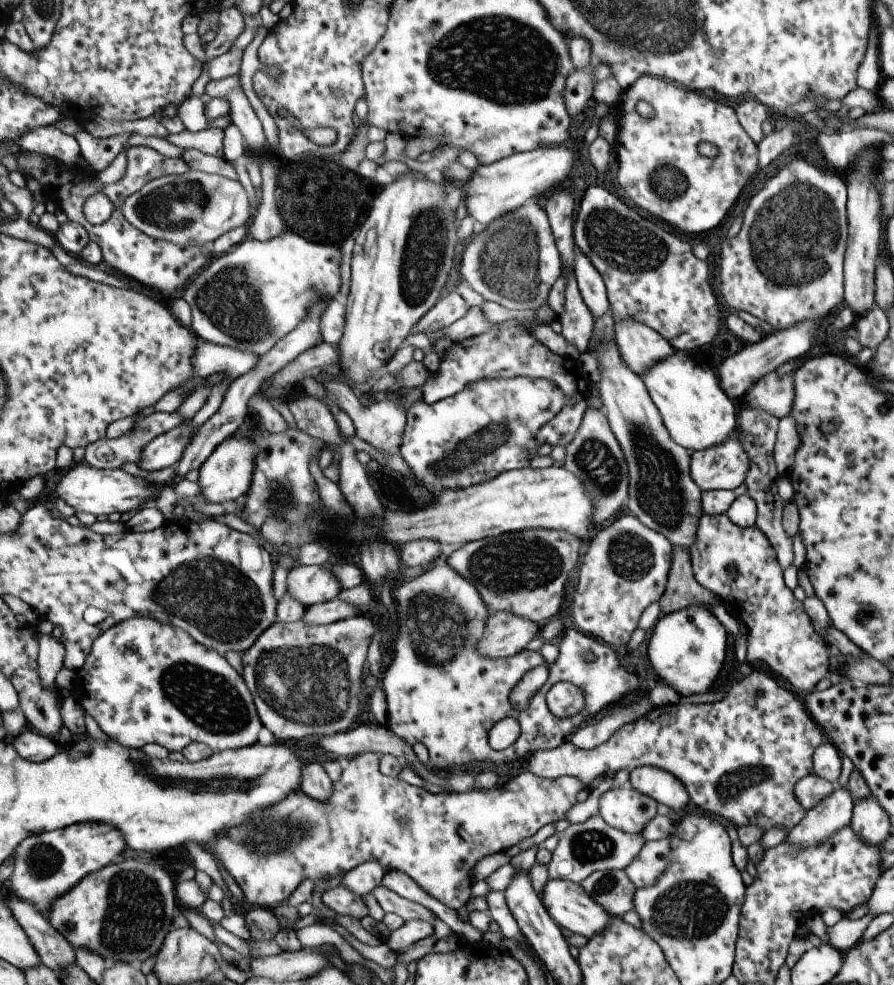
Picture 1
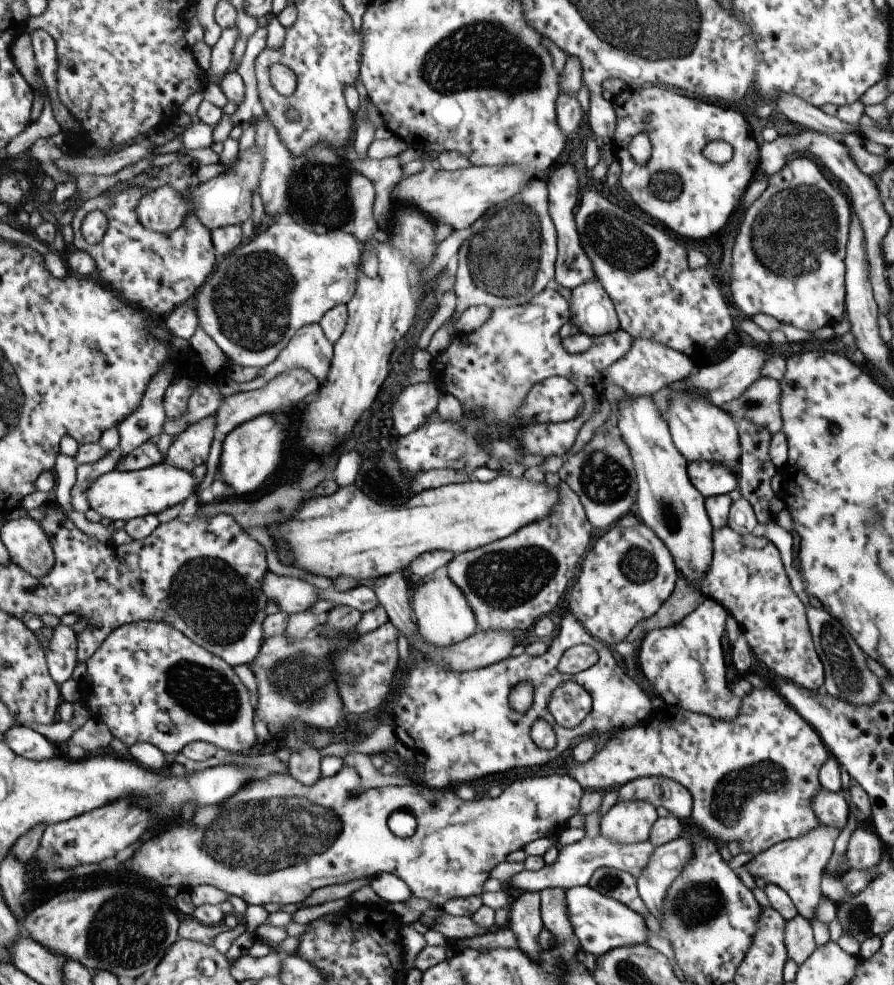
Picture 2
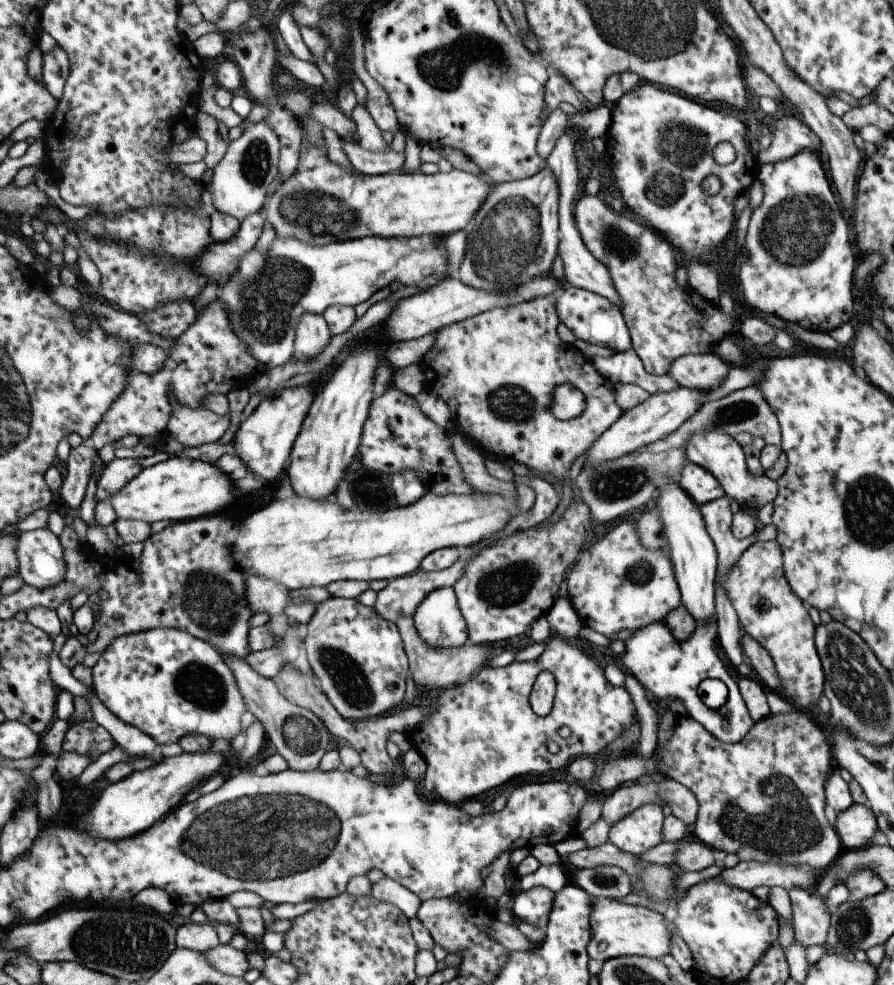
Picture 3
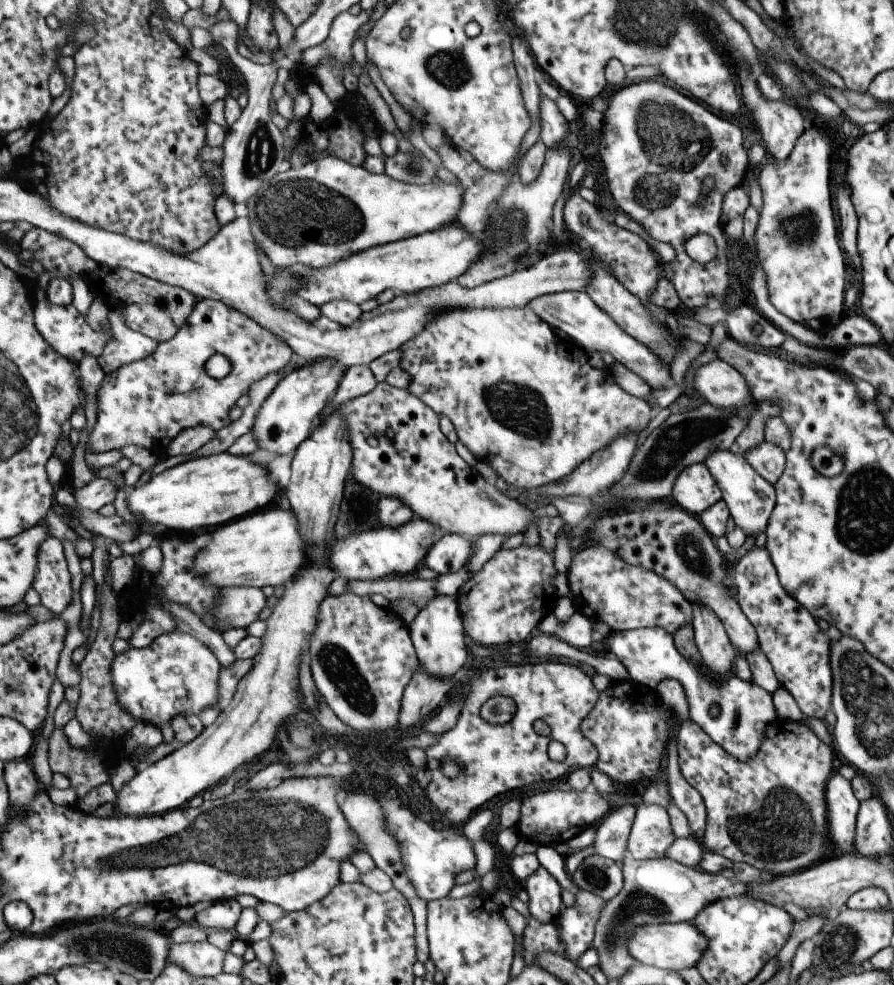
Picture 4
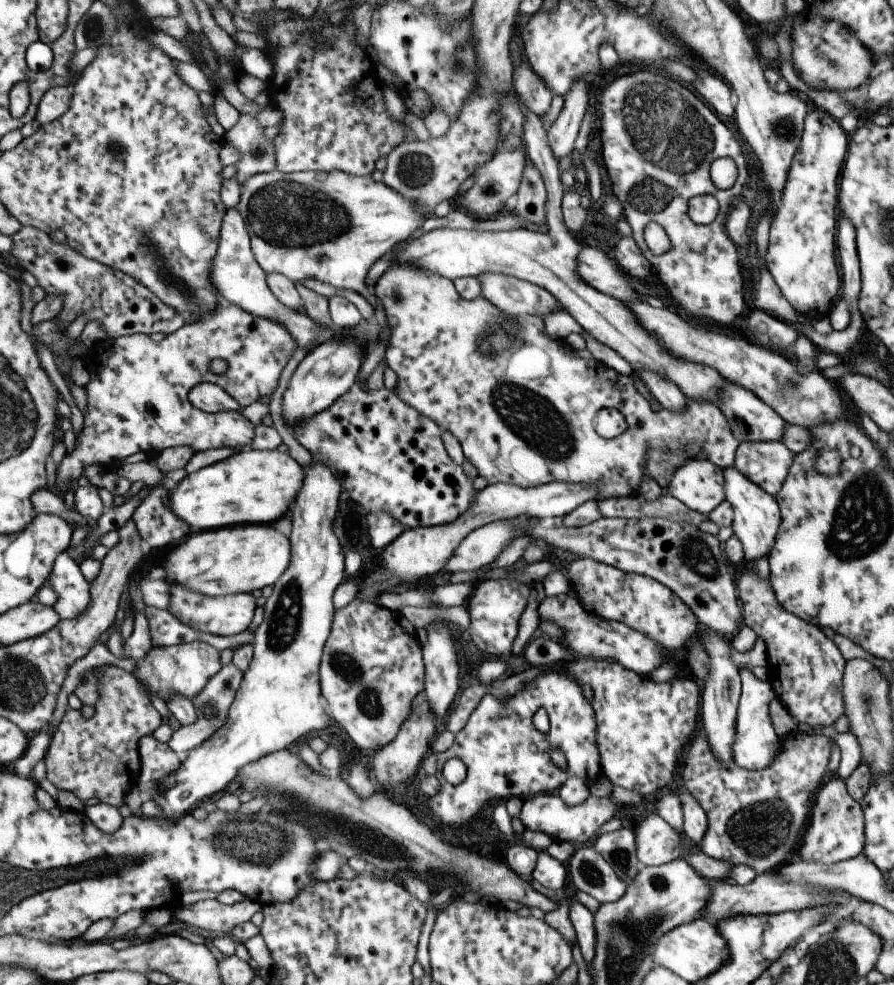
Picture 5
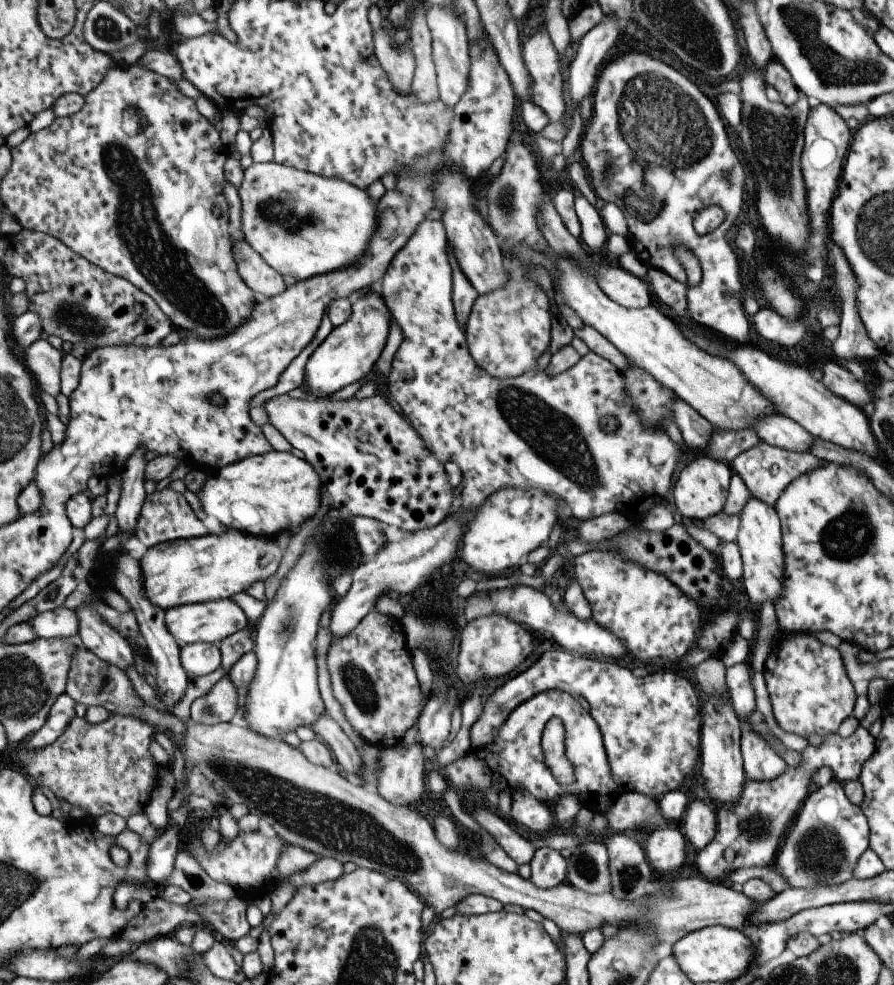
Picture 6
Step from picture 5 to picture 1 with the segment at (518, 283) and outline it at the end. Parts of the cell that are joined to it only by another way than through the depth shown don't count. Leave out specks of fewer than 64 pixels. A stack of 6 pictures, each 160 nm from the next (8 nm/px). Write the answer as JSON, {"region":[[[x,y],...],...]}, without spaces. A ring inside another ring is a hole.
{"region":[[[578,250],[574,251],[574,263],[572,264],[572,275],[582,298],[593,320],[609,312],[609,303],[606,297],[606,288],[601,276],[597,274],[589,259]]]}

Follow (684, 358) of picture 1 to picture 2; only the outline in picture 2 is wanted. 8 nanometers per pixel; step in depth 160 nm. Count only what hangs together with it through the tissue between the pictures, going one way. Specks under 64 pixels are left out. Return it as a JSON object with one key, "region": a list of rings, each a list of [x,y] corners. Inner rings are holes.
{"region":[[[672,391],[665,420],[677,452],[687,463],[707,461],[717,463],[736,472],[740,457],[740,444],[736,424],[718,406],[701,397],[691,397],[684,391]]]}

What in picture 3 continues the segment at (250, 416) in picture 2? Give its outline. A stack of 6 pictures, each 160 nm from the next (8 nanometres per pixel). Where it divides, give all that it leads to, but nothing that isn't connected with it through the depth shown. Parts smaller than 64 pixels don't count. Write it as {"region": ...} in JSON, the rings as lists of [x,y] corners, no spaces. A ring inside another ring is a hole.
{"region":[[[177,401],[173,404],[173,415],[169,420],[168,431],[183,446],[194,448],[209,442],[217,442],[229,430],[229,414],[220,416],[211,410],[181,406]]]}

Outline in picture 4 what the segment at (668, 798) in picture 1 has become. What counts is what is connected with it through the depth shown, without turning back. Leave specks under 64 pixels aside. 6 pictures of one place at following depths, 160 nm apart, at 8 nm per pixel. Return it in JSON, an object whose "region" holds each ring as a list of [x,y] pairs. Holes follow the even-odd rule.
{"region":[[[669,752],[669,778],[667,779],[668,796],[686,816],[690,834],[701,836],[706,821],[703,799],[697,790],[685,782],[677,762],[675,752]],[[624,805],[618,809],[609,810],[596,825],[596,833],[592,843],[594,854],[621,864],[626,850],[634,808]]]}

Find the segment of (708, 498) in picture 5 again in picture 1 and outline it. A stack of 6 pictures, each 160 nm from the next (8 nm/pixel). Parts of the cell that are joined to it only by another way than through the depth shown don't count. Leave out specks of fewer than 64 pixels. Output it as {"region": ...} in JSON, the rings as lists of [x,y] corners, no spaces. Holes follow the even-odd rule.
{"region":[[[737,431],[721,444],[690,456],[689,476],[701,492],[732,491],[743,482],[748,460]]]}

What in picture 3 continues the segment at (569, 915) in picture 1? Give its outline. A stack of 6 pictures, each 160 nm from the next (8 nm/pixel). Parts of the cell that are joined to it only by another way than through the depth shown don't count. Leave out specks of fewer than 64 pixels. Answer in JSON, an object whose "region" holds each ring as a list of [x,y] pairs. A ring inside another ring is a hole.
{"region":[[[595,896],[591,900],[591,914],[589,914],[588,934],[589,941],[586,946],[588,958],[604,962],[609,958],[621,956],[643,956],[662,960],[669,954],[669,930],[673,927],[663,915],[643,908],[629,906],[619,900]]]}

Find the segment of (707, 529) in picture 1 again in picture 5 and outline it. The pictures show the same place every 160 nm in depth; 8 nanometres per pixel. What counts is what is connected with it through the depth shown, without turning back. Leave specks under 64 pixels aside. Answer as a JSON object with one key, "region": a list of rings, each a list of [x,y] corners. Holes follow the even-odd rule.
{"region":[[[746,566],[735,584],[736,592],[742,602],[742,624],[751,628],[766,646],[765,668],[774,696],[795,724],[801,722],[810,727],[831,727],[844,714],[843,656],[819,627],[785,612],[777,604],[768,580],[759,580],[755,571],[754,567]]]}

